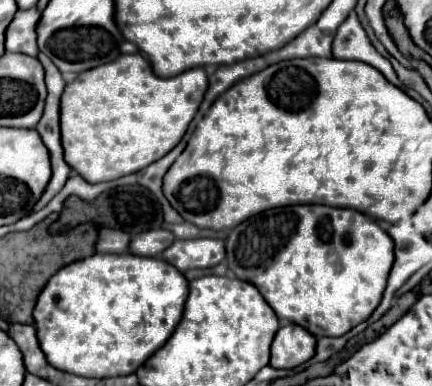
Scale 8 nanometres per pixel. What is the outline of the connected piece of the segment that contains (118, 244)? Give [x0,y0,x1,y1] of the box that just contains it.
[95,228,131,254]

